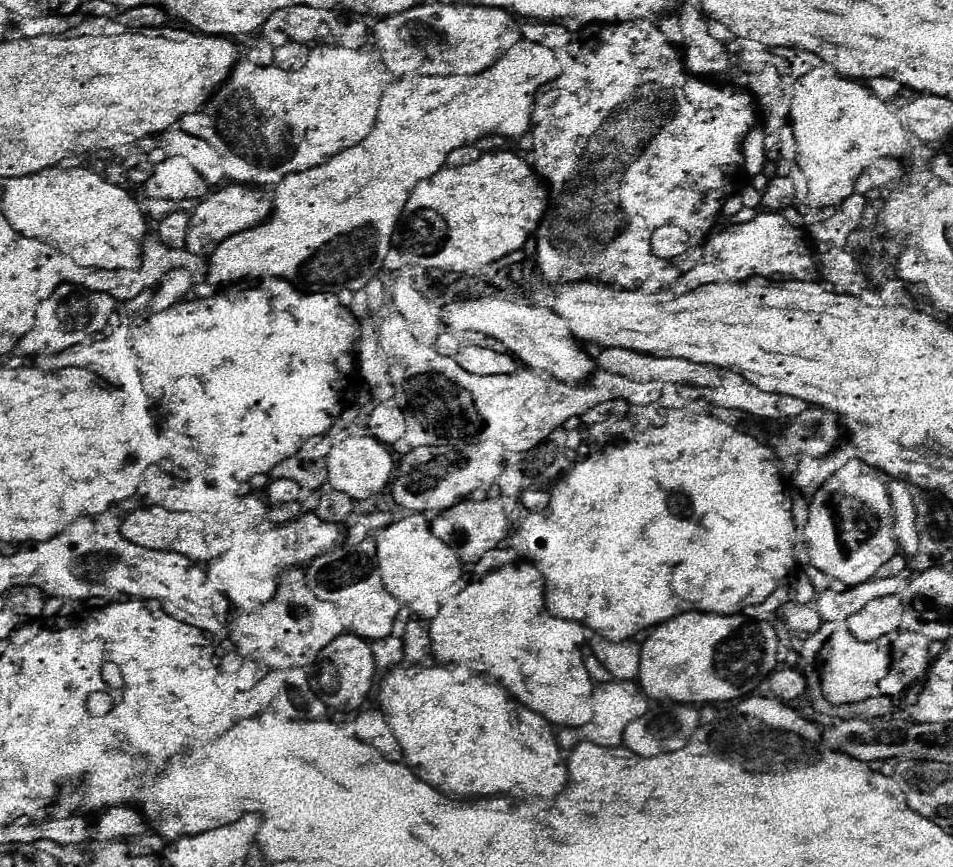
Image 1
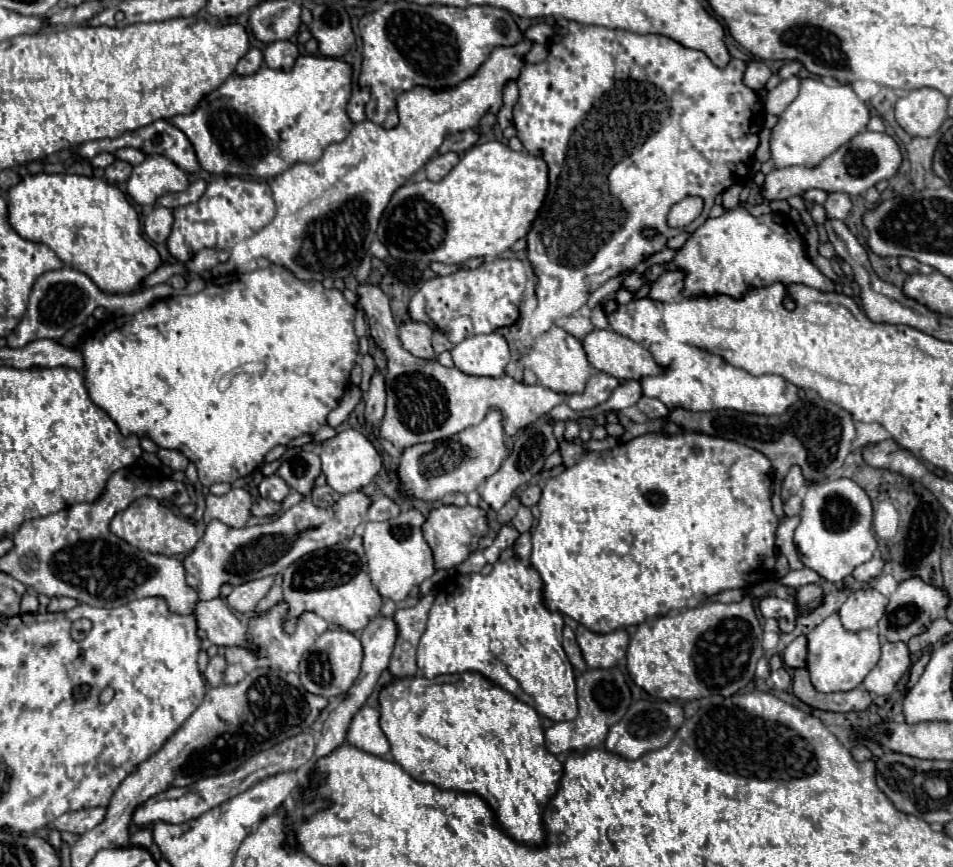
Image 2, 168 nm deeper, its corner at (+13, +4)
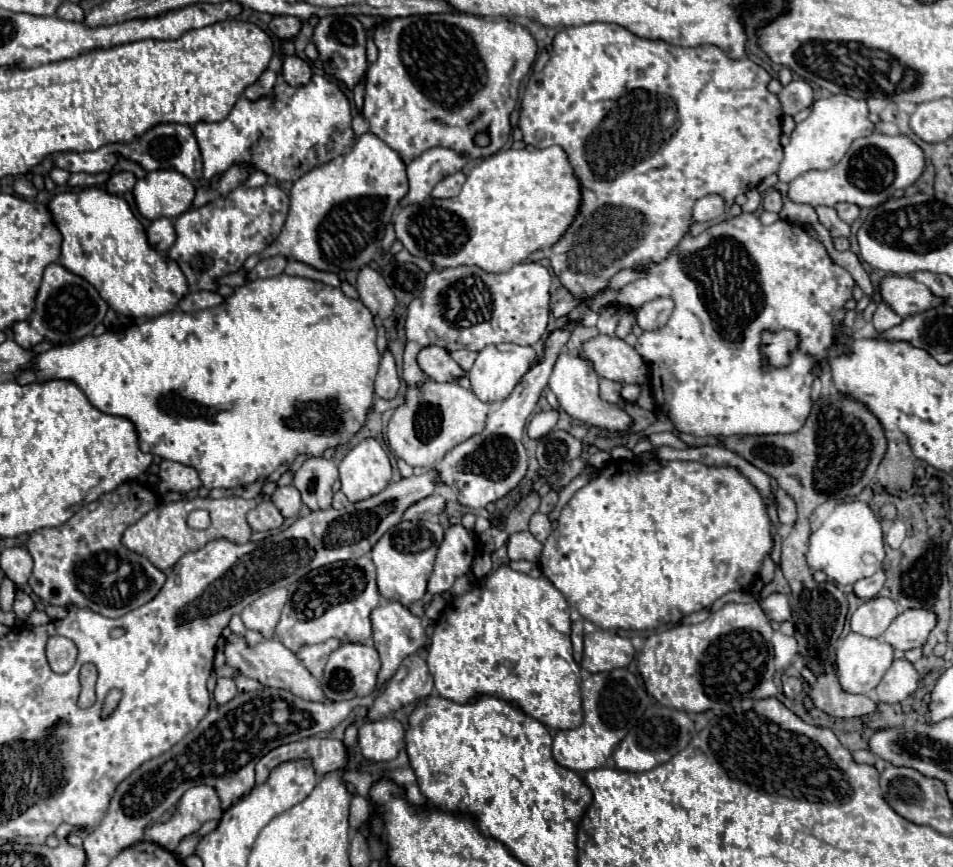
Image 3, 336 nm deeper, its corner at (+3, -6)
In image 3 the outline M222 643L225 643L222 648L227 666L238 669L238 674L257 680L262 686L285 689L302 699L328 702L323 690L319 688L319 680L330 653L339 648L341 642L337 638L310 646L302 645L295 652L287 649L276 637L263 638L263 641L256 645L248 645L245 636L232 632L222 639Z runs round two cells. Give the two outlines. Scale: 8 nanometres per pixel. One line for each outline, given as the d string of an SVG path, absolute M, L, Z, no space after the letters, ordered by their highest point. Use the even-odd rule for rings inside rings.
M232 632L222 639L222 643L225 643L222 648L227 666L238 669L238 674L257 680L262 686L285 689L302 699L328 702L323 695L323 690L319 688L319 680L313 677L303 667L302 661L295 656L295 653L287 649L276 637L263 638L263 641L256 645L248 645L245 636Z
M330 638L327 641L314 645L302 645L296 649L295 656L302 661L303 667L320 680L323 673L323 668L327 663L327 659L332 651L339 648L339 640Z

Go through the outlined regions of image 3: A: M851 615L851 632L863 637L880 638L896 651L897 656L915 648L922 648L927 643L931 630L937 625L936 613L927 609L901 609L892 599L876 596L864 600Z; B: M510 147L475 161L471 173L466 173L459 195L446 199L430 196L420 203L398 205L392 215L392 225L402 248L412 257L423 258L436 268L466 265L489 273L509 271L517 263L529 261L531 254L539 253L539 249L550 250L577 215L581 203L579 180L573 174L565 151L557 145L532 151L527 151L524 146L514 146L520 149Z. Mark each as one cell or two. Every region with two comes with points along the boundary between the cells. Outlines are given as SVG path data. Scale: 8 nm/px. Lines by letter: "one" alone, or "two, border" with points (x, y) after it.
A: two, border (901, 609), (886, 627), (881, 638)
B: one

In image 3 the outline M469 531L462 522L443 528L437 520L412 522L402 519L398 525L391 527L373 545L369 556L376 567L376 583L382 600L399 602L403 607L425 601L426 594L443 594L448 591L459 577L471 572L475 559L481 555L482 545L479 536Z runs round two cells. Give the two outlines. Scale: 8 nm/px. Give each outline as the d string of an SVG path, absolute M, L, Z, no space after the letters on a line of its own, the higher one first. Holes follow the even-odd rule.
M402 519L373 545L369 556L376 567L376 583L382 600L399 602L403 607L425 601L427 584L433 573L436 554L444 539L443 526L437 520L412 522Z
M462 522L444 530L444 539L439 546L433 573L427 584L428 594L443 594L457 578L471 572L475 559L483 552L479 536L473 532Z

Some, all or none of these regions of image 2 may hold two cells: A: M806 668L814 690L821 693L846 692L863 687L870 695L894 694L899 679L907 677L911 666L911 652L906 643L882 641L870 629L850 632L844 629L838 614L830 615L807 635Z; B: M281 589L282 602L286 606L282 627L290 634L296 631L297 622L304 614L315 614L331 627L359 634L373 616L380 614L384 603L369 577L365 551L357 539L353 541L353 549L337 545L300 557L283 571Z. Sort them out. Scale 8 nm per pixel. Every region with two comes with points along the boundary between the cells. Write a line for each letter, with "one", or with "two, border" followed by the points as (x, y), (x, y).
A: two, border (881, 640), (878, 660), (864, 677), (862, 686)
B: one

